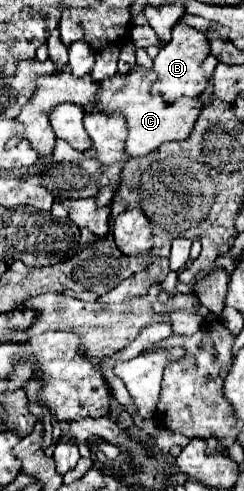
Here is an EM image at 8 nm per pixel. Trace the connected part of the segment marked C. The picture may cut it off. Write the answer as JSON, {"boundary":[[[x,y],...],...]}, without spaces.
{"boundary":[[[134,68],[128,74],[114,74],[112,78],[106,78],[104,82],[100,82],[100,90],[94,98],[92,110],[84,110],[86,114],[114,114],[120,112],[126,120],[126,128],[128,128],[128,138],[126,138],[126,154],[136,158],[136,156],[146,156],[148,152],[156,150],[162,142],[168,140],[184,140],[188,138],[202,100],[190,100],[190,98],[180,98],[174,104],[166,104],[162,98],[152,98],[150,96],[150,86],[156,80],[154,70],[144,70],[144,68]]]}

